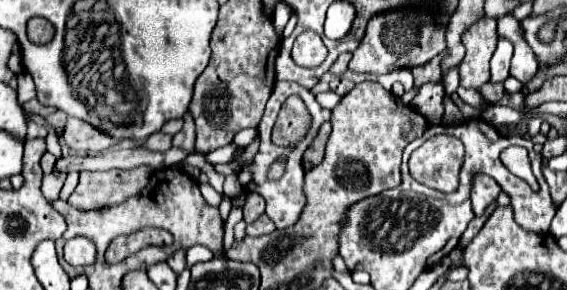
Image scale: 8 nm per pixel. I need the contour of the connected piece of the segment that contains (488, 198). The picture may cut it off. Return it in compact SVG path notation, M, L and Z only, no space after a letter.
M481 175L473 181L473 191L471 191L471 201L473 201L473 211L477 217L481 217L489 205L497 201L501 193L501 187L487 175Z

